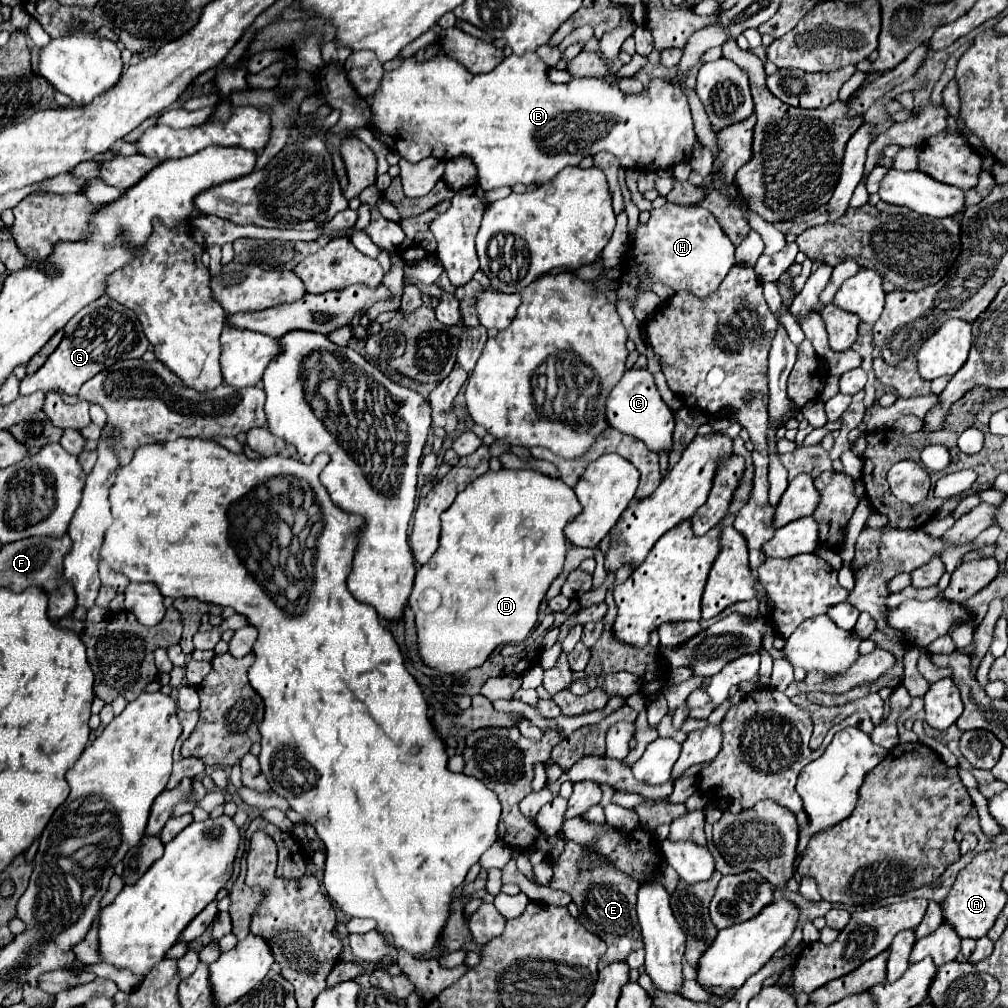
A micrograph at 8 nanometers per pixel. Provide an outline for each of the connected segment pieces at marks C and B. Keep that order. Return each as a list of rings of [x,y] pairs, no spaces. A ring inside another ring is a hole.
[[[627,369],[623,379],[615,385],[615,389],[609,393],[607,399],[607,421],[611,427],[619,429],[621,433],[633,435],[653,451],[671,449],[671,435],[673,435],[673,411],[665,405],[661,399],[653,373],[649,369]]]
[[[527,52],[523,57],[517,57],[517,55],[509,55],[505,57],[491,73],[483,73],[483,75],[471,75],[465,71],[465,67],[461,67],[461,63],[441,55],[441,57],[435,57],[435,59],[429,59],[429,61],[423,61],[423,63],[417,63],[413,59],[407,59],[403,61],[403,65],[395,71],[389,71],[383,75],[381,79],[381,87],[379,87],[379,93],[375,93],[371,99],[369,99],[369,105],[371,105],[371,111],[373,111],[373,133],[385,141],[393,151],[397,151],[403,159],[411,161],[411,163],[417,163],[425,157],[437,157],[437,159],[451,159],[451,157],[459,157],[459,155],[467,155],[475,165],[477,165],[477,171],[479,171],[479,185],[483,189],[495,189],[495,187],[503,187],[503,185],[515,185],[515,183],[549,183],[557,177],[557,173],[567,167],[567,165],[579,165],[579,161],[587,155],[595,155],[599,151],[609,151],[613,153],[619,163],[623,167],[631,167],[631,169],[639,169],[639,171],[659,171],[659,169],[671,169],[679,163],[685,163],[685,159],[691,157],[693,149],[695,149],[695,131],[693,131],[693,119],[691,119],[691,111],[689,111],[689,105],[687,105],[687,97],[677,89],[673,87],[669,81],[661,79],[661,77],[653,77],[649,81],[649,85],[643,89],[643,93],[633,93],[633,95],[625,95],[621,93],[621,89],[617,85],[611,85],[609,81],[605,81],[603,77],[583,77],[583,79],[577,79],[573,77],[569,83],[563,83],[563,85],[557,85],[557,83],[551,83],[545,75],[545,63],[539,61],[535,52]]]

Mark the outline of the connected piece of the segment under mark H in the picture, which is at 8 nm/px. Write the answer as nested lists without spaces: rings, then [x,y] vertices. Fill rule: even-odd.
[[[665,203],[659,209],[651,209],[647,223],[639,223],[629,235],[629,245],[623,261],[623,275],[617,287],[617,299],[635,307],[637,295],[651,291],[651,283],[659,281],[673,291],[691,291],[697,297],[709,297],[715,293],[735,265],[735,245],[721,229],[715,215],[697,203],[677,205]],[[637,267],[645,267],[645,279],[635,275]]]

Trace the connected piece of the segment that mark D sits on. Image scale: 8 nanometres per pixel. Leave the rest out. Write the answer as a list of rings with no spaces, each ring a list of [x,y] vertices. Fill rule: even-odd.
[[[499,469],[499,471],[487,471],[485,475],[477,477],[471,481],[453,501],[453,505],[441,515],[441,541],[439,549],[435,555],[419,567],[415,575],[415,585],[413,593],[409,597],[409,605],[415,611],[415,623],[417,623],[417,637],[419,637],[419,655],[429,667],[439,669],[441,673],[457,673],[457,671],[467,671],[473,669],[475,665],[481,665],[495,647],[505,645],[505,643],[521,643],[529,637],[537,623],[537,609],[551,585],[551,581],[561,573],[565,553],[567,553],[567,539],[565,539],[565,525],[577,517],[583,511],[579,499],[575,497],[573,487],[565,485],[559,477],[549,477],[533,469]]]

